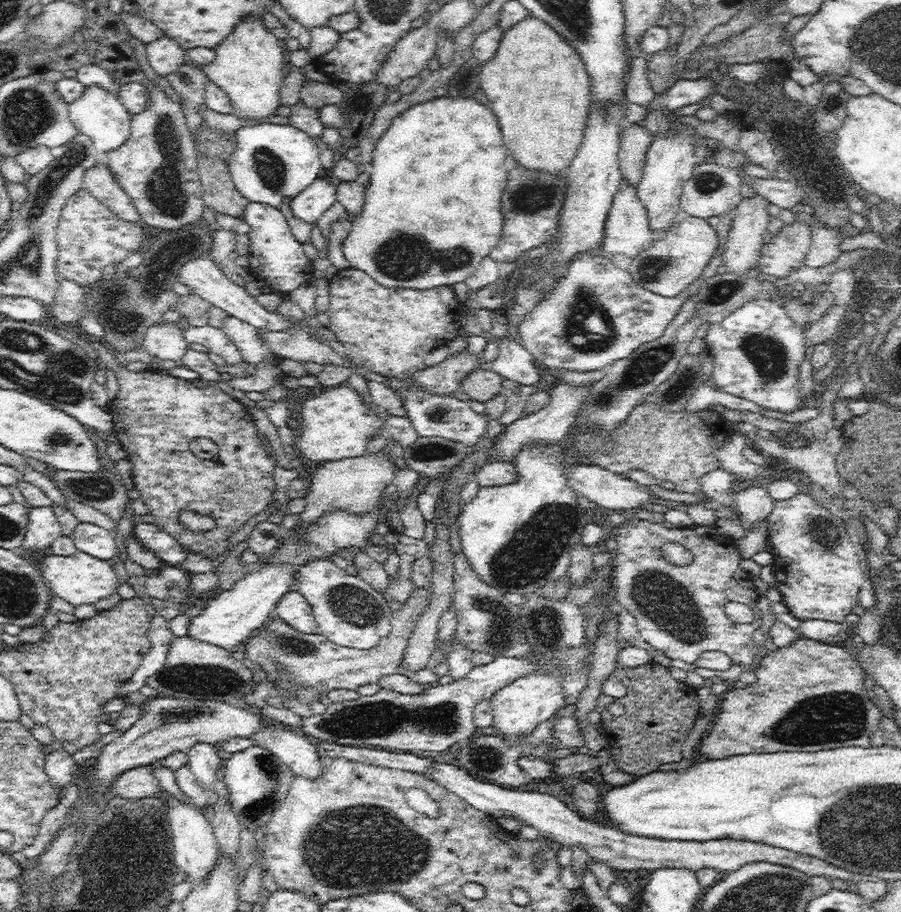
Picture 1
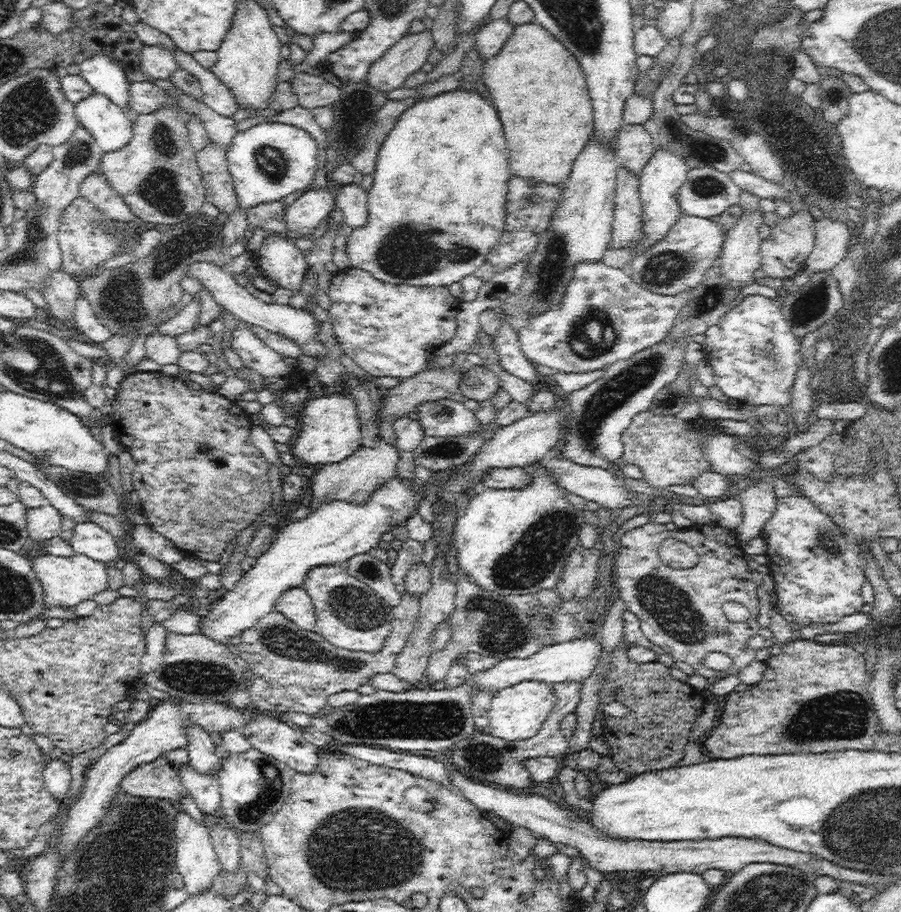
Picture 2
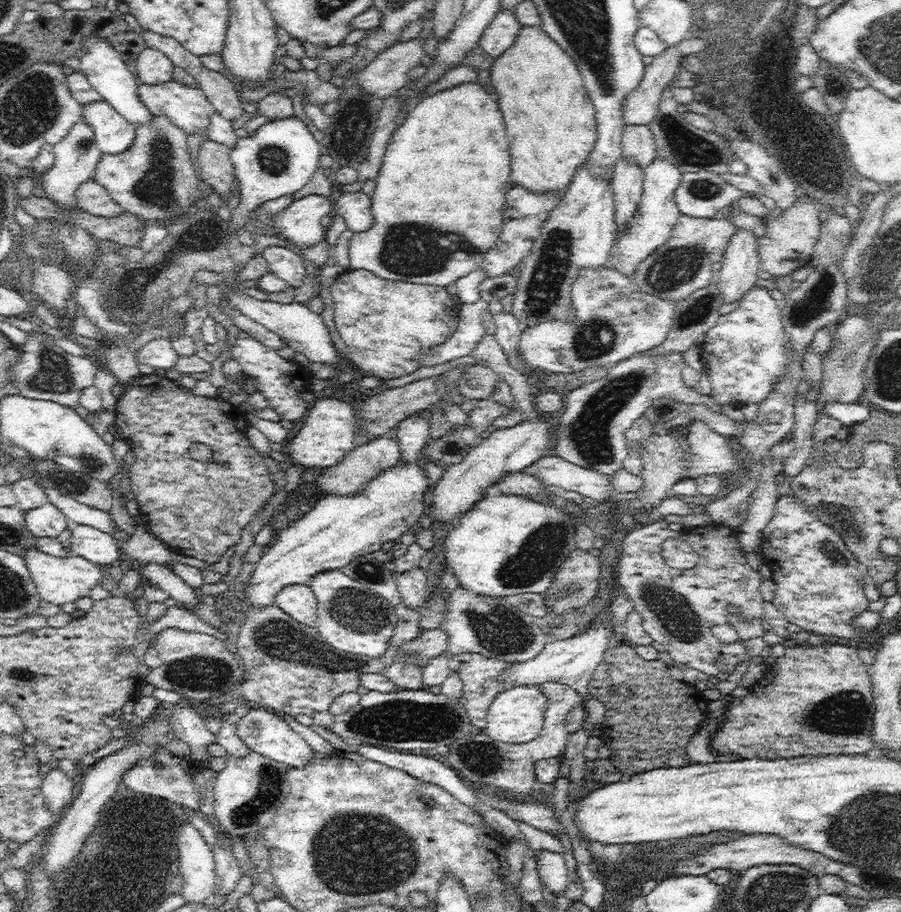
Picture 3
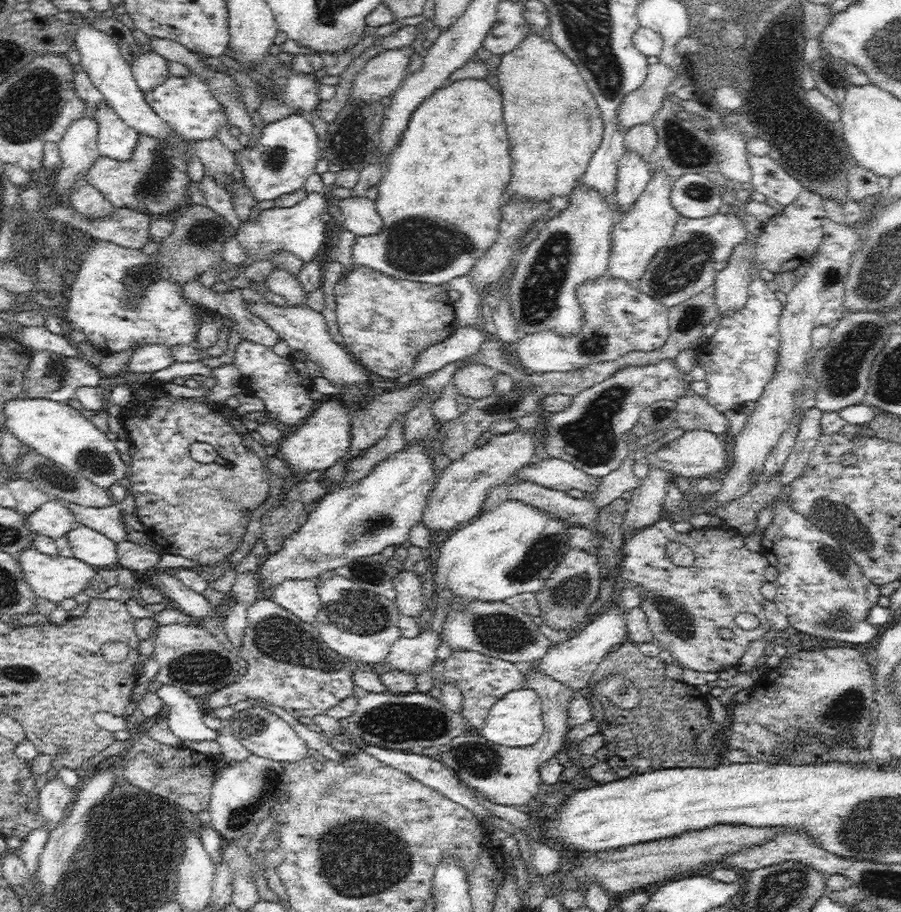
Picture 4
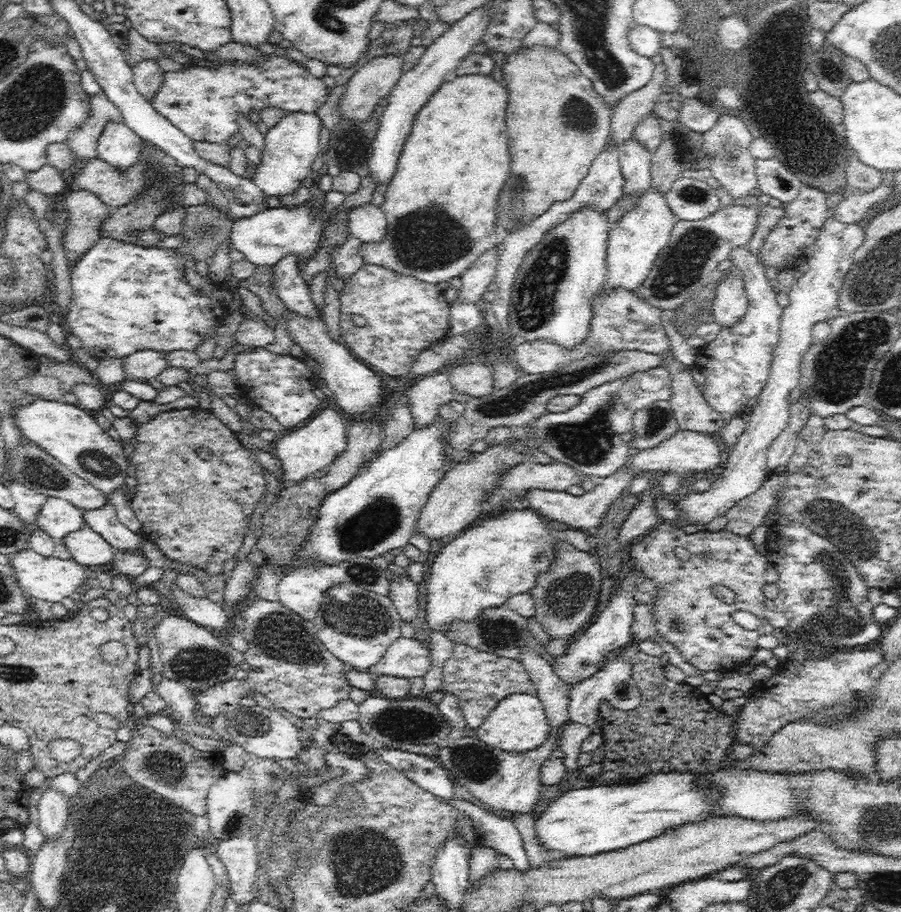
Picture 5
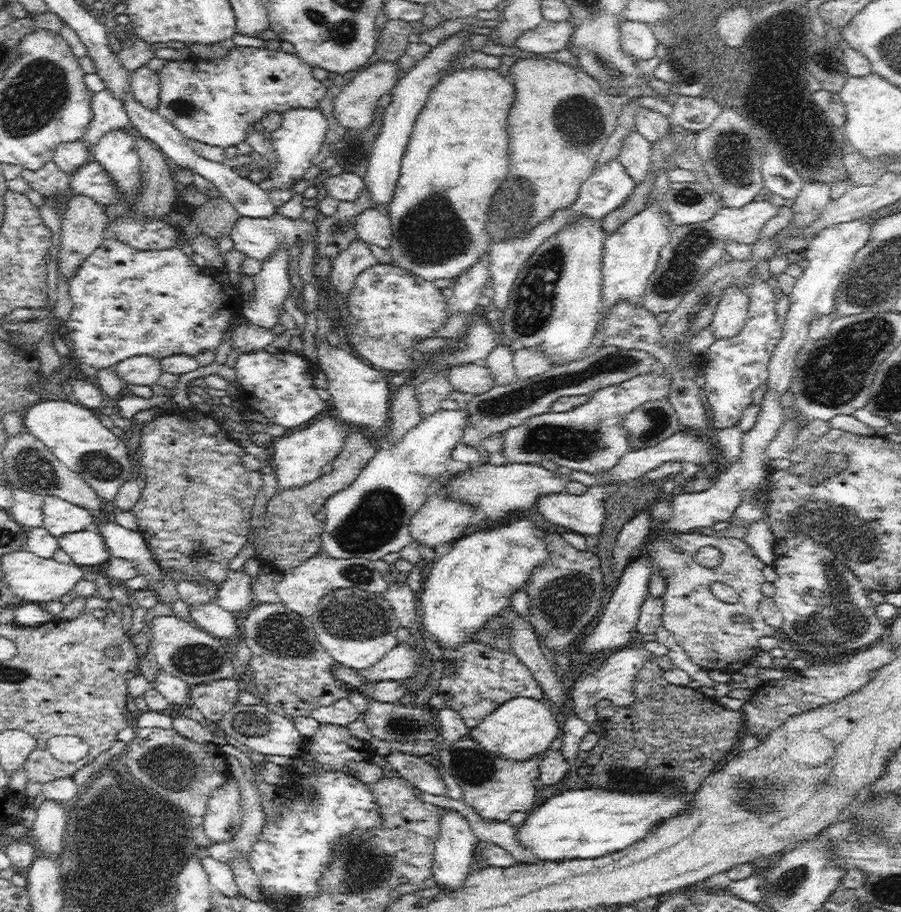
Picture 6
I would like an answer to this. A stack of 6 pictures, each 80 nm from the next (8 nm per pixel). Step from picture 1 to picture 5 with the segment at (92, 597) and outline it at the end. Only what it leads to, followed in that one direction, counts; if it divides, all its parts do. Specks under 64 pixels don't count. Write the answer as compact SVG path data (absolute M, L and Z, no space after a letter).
M30 548L16 552L13 556L11 562L16 582L29 598L34 596L34 598L40 598L48 602L60 602L62 598L70 596L78 590L81 584L84 584L87 572L89 572L88 568L72 558L64 560L54 556L44 557Z

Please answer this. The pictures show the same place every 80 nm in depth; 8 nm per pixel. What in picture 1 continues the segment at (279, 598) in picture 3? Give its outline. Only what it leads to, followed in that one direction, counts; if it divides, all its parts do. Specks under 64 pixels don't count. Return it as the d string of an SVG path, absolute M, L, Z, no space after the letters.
M292 589L276 603L273 615L280 617L285 623L300 632L306 634L320 632L308 601L302 594Z

